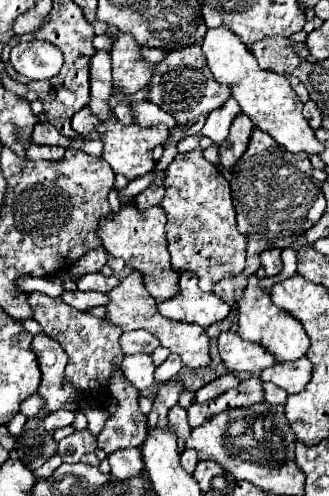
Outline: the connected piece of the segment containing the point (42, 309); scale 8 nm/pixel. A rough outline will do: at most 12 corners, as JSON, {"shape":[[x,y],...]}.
{"shape":[[31,292],[35,320],[69,356],[67,382],[101,398],[123,358],[119,330]]}

